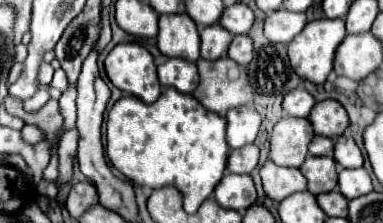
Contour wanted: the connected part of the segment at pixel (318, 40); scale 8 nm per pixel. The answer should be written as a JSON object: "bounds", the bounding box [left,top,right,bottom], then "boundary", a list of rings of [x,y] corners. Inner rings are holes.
{"bounds":[288,18,346,84],"boundary":[[[322,18],[308,22],[288,44],[288,58],[294,72],[314,84],[324,84],[332,72],[334,52],[346,36],[344,20]]]}

